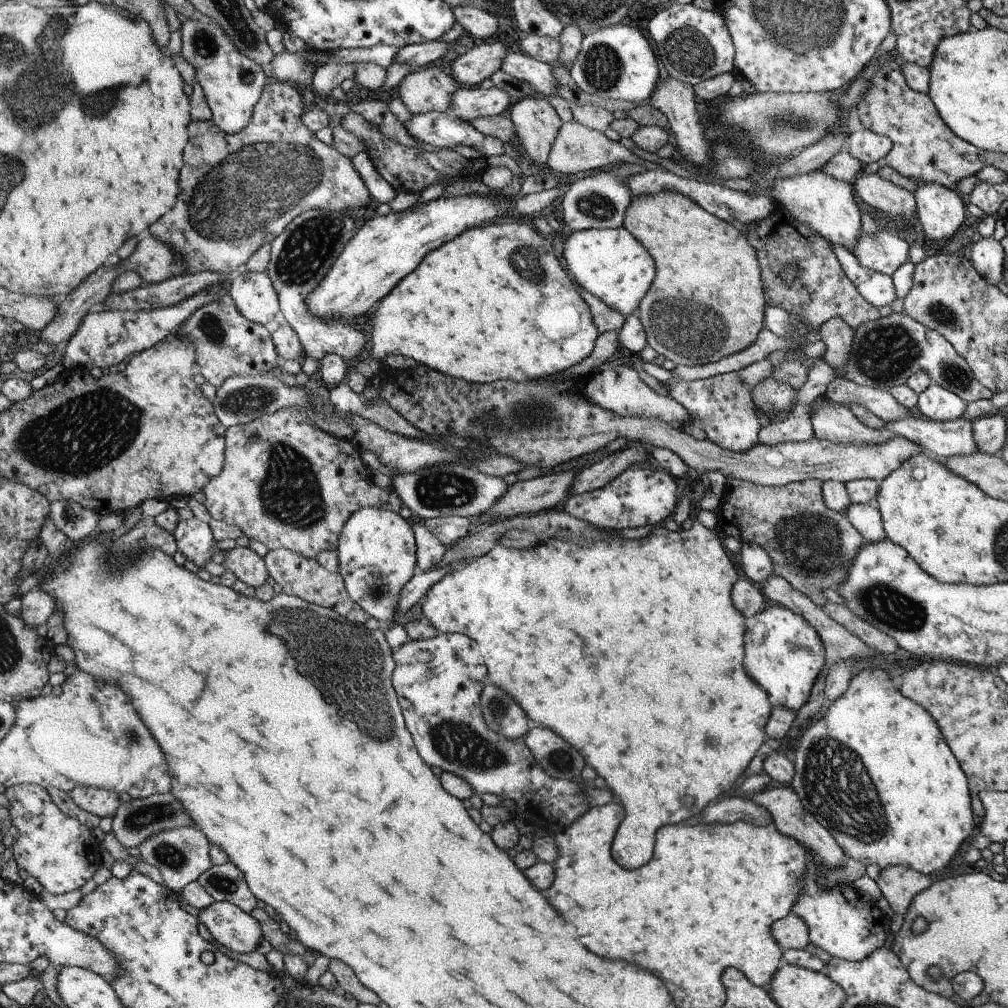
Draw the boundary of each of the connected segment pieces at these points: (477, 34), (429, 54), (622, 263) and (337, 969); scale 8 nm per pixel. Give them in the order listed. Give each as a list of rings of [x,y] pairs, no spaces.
[[[454,7],[453,13],[460,26],[477,42],[488,40],[498,32],[498,17],[476,7]]]
[[[439,40],[408,45],[398,49],[392,64],[408,65],[412,70],[432,65],[438,58],[448,53],[451,43],[442,43]]]
[[[623,226],[617,229],[568,231],[563,256],[568,274],[576,284],[625,317],[636,314],[655,277],[653,256]]]
[[[330,959],[328,971],[333,974],[339,988],[358,1002],[379,1006],[382,1004],[379,996],[373,990],[366,988],[354,974],[354,970],[350,966],[346,966],[341,960]]]

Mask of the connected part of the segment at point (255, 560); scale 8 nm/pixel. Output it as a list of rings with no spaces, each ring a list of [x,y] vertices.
[[[229,544],[225,546],[224,555],[226,555],[224,567],[230,568],[234,576],[248,586],[257,589],[268,580],[269,572],[265,560],[250,547]]]

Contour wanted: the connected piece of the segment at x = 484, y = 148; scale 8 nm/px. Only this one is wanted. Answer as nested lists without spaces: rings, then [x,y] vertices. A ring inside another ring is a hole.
[[[428,111],[414,115],[404,125],[404,131],[440,149],[465,144],[480,150],[486,158],[504,154],[504,143],[500,139],[482,134],[450,112]]]

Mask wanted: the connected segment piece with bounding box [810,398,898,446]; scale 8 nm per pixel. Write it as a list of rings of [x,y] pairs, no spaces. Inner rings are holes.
[[[828,398],[822,402],[821,409],[810,414],[815,437],[834,444],[876,446],[898,436],[886,424],[881,429],[866,427],[848,407],[832,403]]]

